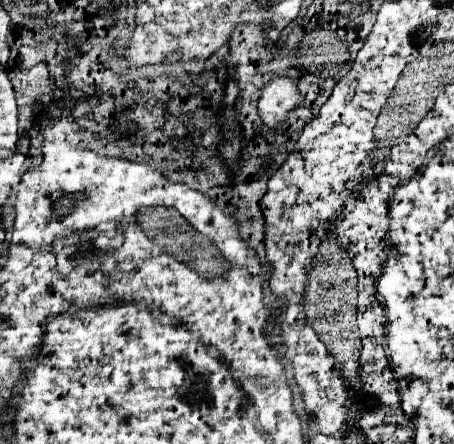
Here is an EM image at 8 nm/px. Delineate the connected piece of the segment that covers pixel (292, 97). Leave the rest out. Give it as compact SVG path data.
M273 78L259 98L259 114L265 126L273 128L289 118L289 114L301 106L303 96L297 90L295 80L291 78Z

